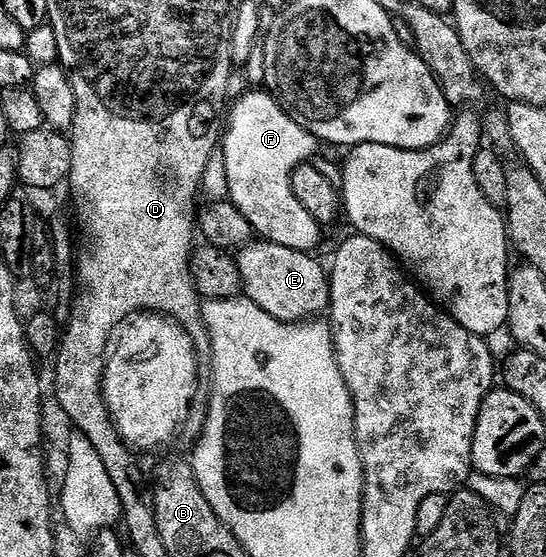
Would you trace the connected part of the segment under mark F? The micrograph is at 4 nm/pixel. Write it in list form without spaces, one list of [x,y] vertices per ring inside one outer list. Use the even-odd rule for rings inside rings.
[[[260,90],[242,95],[232,115],[230,110],[226,118],[228,131],[224,138],[222,134],[222,154],[224,150],[224,178],[232,197],[229,199],[261,239],[312,252],[320,242],[322,228],[298,204],[292,191],[292,173],[315,159],[312,157],[316,154],[318,139],[295,122],[271,94]]]

